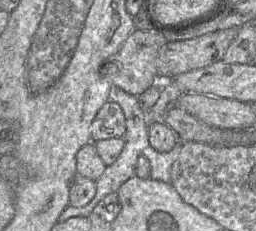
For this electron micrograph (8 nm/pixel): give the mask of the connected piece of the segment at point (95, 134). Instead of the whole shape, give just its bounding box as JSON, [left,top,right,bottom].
[90,100,126,141]

